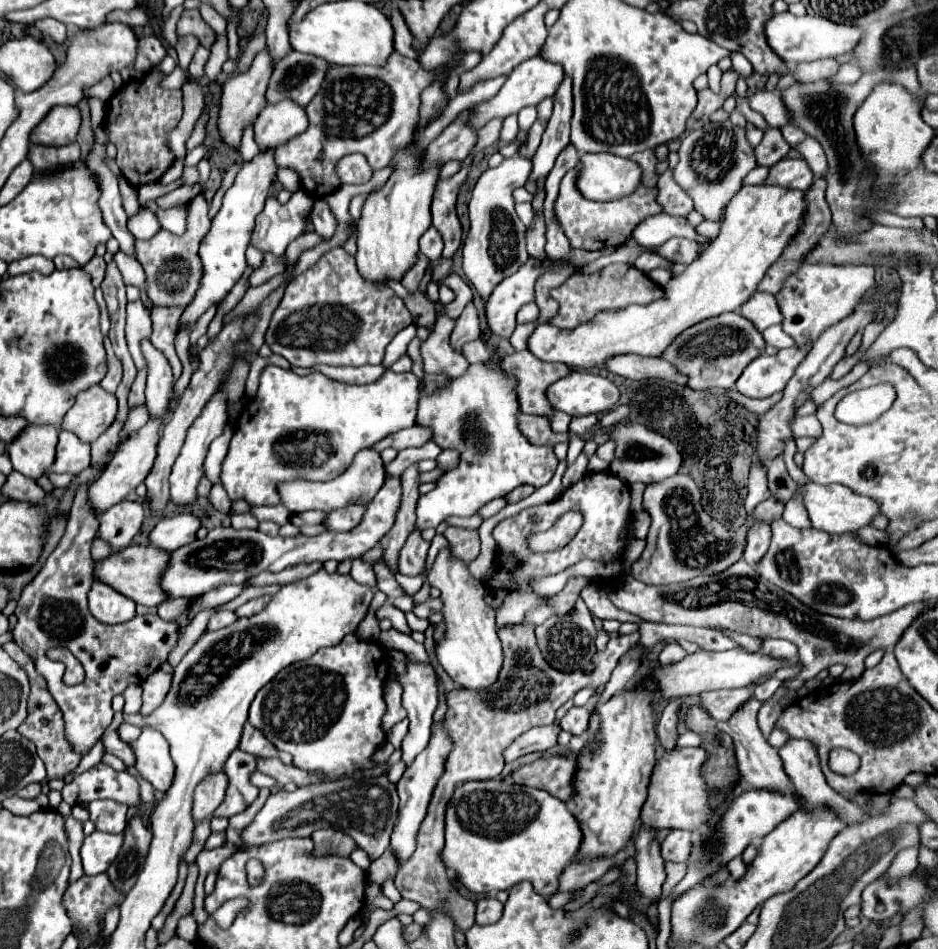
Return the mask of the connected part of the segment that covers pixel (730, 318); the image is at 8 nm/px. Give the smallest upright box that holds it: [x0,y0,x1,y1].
[663,312,765,390]

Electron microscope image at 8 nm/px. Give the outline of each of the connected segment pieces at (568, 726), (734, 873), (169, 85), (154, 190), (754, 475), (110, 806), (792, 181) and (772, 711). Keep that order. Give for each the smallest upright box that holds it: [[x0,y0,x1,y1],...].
[[561,708,591,736],[727,856,747,880],[161,66,188,90],[138,178,182,207],[745,462,771,512],[87,800,127,834],[763,158,813,192],[757,702,783,738]]

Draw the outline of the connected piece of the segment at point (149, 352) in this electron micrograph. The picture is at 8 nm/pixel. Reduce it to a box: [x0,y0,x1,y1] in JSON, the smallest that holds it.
[141,340,173,422]

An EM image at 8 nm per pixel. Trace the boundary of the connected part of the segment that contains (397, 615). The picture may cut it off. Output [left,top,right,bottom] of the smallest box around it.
[375,602,411,634]

